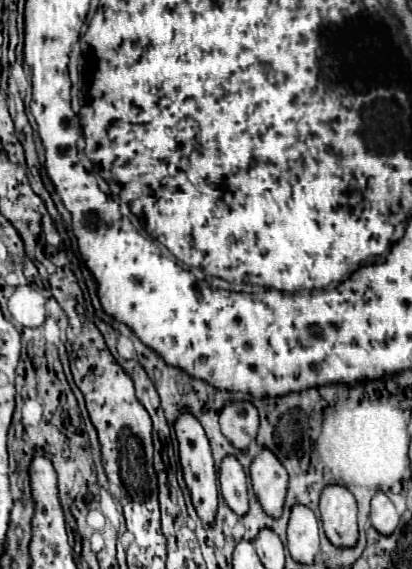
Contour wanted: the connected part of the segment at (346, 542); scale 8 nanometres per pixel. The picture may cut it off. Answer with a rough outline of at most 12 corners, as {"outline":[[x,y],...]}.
{"outline":[[344,485],[320,495],[326,537],[336,547],[358,539],[356,499]]}

